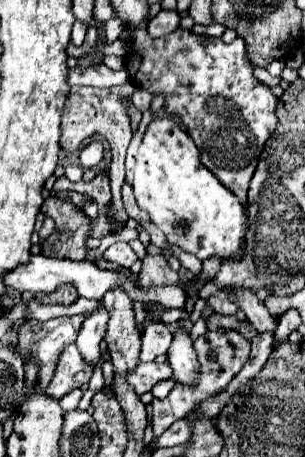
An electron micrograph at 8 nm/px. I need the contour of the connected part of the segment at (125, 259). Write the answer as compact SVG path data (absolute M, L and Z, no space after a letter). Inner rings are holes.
M116 243L106 249L104 259L114 265L120 265L120 267L130 267L134 261L138 261L138 255L132 251L132 247L128 243Z

